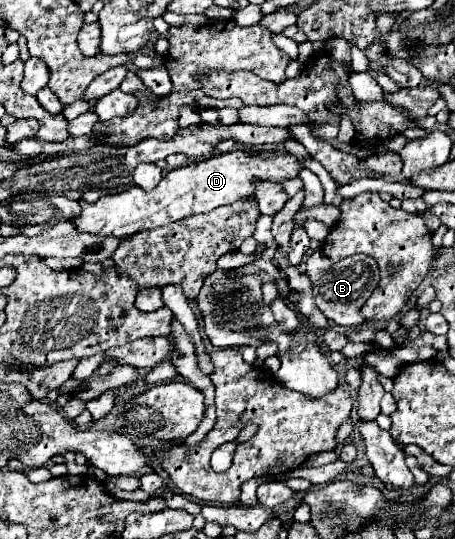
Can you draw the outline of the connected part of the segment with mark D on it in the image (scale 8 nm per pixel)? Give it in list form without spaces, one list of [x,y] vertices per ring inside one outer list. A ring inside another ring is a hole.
[[[242,150],[218,154],[208,160],[196,160],[182,168],[170,170],[150,192],[142,190],[140,186],[132,186],[120,194],[106,194],[94,204],[80,202],[82,214],[80,218],[76,218],[76,228],[92,234],[118,236],[118,238],[126,234],[136,234],[140,230],[166,226],[180,218],[200,212],[210,212],[222,204],[232,204],[236,200],[248,198],[254,192],[252,178],[282,182],[286,178],[298,176],[300,170],[302,166],[290,154],[278,154],[268,160],[260,156],[248,156]]]

